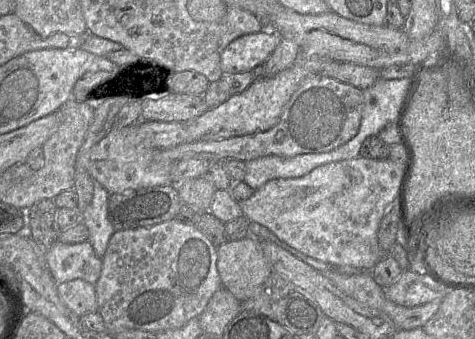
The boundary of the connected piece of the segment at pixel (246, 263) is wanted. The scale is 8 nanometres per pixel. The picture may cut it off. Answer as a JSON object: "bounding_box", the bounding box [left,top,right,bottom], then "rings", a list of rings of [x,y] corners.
{"bounding_box":[217,234,271,301],"rings":[[[250,234],[220,245],[217,253],[221,285],[239,301],[251,298],[271,273],[260,240]]]}

